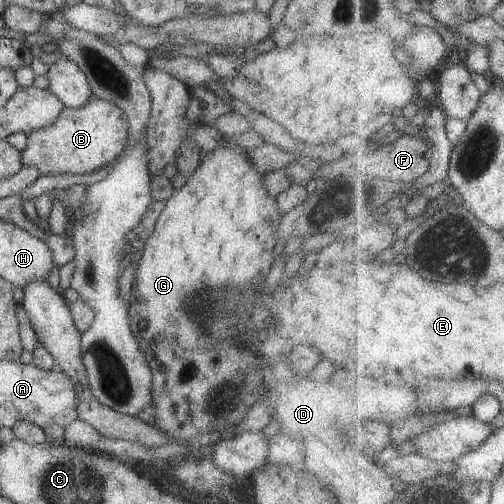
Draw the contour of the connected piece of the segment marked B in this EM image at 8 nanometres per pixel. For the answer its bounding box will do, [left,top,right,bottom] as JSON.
[21,95,128,176]

